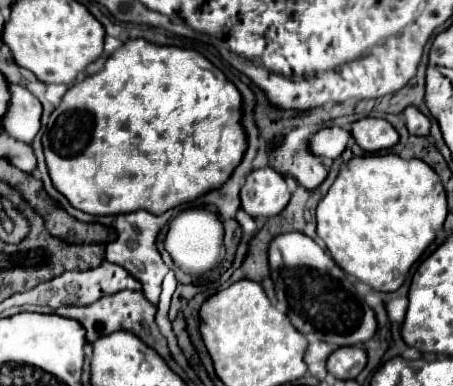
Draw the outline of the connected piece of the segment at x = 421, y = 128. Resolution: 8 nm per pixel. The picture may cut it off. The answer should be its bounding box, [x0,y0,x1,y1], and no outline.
[404,107,430,137]

